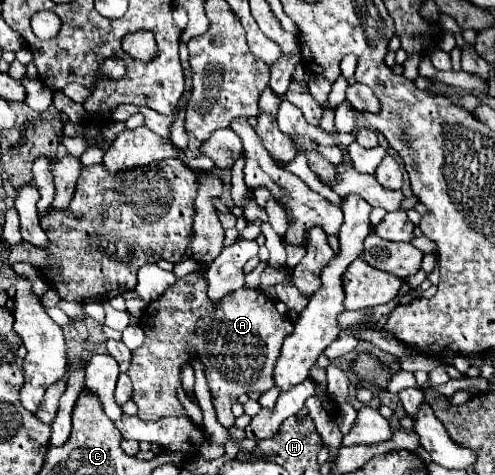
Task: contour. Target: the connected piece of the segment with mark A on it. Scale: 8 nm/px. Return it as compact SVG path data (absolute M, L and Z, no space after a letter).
M191 272L167 288L157 302L151 302L146 313L139 322L145 332L145 342L141 348L133 350L131 366L127 370L127 376L133 382L133 402L139 408L139 418L157 420L157 416L165 414L187 416L187 410L177 398L177 388L181 384L183 366L191 364L189 350L195 350L205 366L213 408L217 420L225 428L231 428L235 422L231 406L241 394L263 394L275 386L273 370L281 356L285 336L293 332L293 324L287 316L277 312L275 302L261 290L243 286L213 302L207 296L205 274Z

